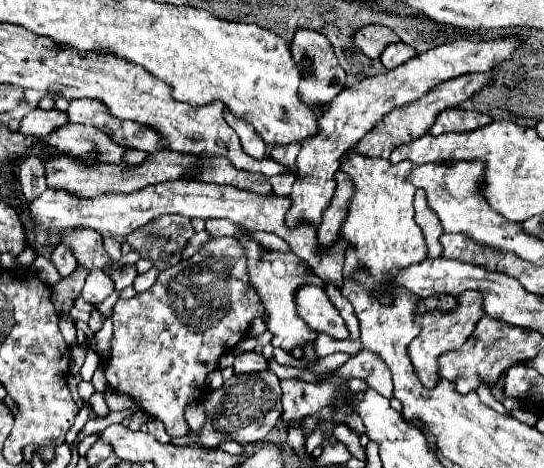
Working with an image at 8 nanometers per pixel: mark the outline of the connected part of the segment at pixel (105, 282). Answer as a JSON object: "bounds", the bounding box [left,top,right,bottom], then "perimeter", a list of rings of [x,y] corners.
{"bounds":[82,270,114,304],"perimeter":[[[102,270],[90,272],[86,278],[86,284],[82,288],[82,296],[90,304],[98,304],[98,302],[106,300],[112,292],[114,292],[114,282]]]}

